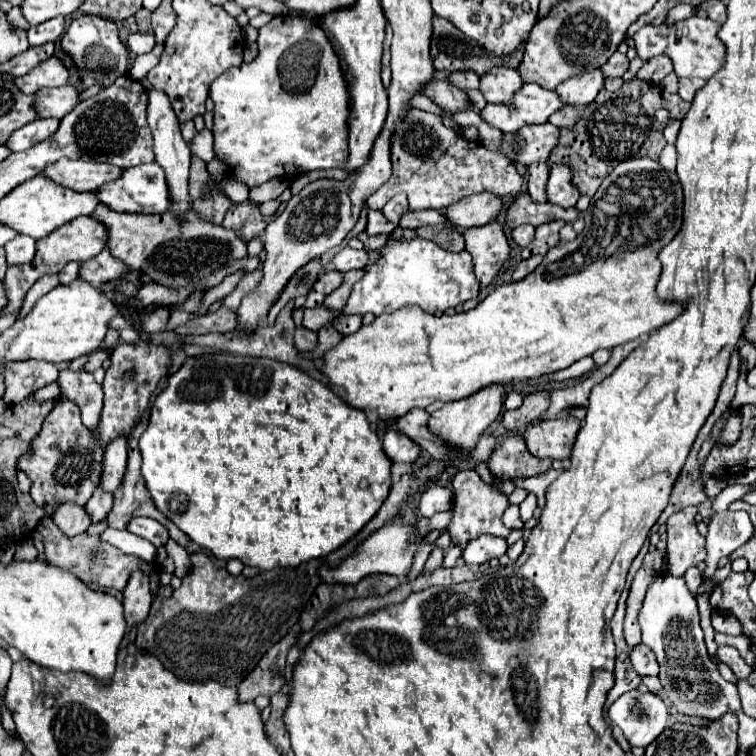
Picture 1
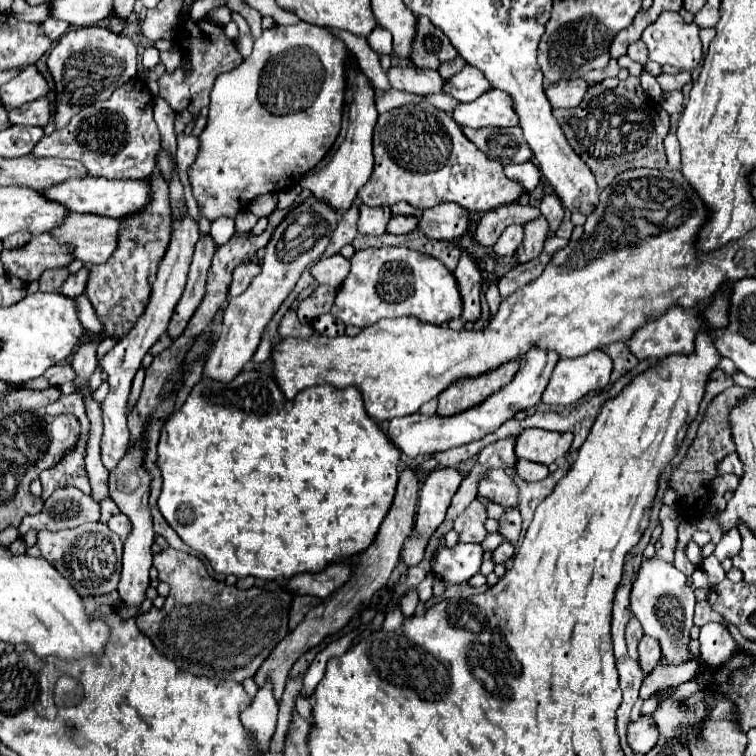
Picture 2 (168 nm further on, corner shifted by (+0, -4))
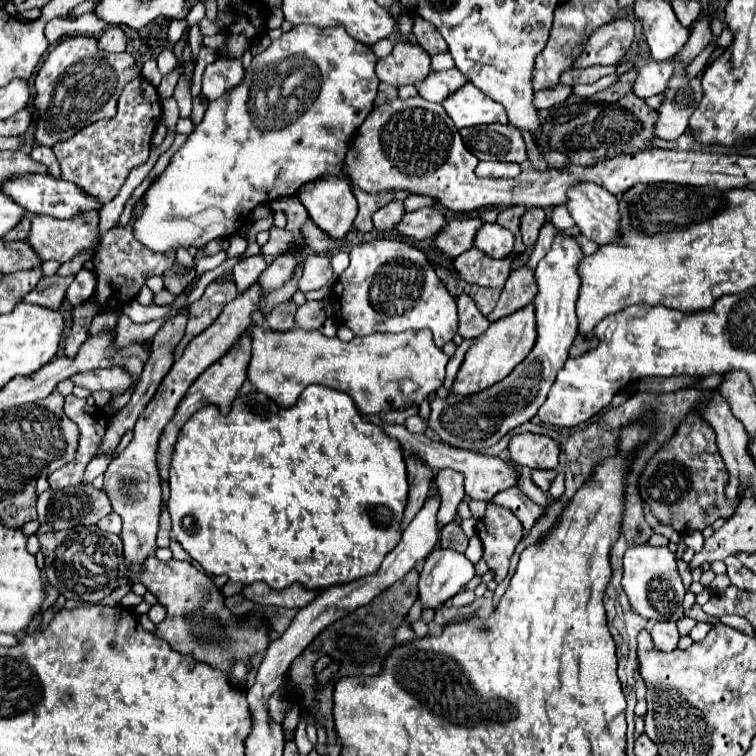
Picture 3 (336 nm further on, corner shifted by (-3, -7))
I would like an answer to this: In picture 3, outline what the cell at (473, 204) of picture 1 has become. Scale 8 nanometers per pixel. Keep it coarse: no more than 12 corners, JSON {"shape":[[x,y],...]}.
{"shape":[[436,206],[406,212],[396,230],[428,240],[444,230],[446,216]]}

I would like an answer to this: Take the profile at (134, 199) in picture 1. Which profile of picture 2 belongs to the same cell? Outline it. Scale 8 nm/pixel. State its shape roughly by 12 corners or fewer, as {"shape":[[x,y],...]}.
{"shape":[[67,179],[41,191],[71,213],[121,219],[149,203],[149,181]]}

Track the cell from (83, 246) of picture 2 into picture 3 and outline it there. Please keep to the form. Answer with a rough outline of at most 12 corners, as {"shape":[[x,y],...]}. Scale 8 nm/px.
{"shape":[[96,210],[70,220],[34,216],[26,242],[42,260],[98,250]]}

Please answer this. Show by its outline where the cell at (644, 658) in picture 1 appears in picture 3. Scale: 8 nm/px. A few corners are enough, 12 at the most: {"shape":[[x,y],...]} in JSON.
{"shape":[[656,622],[652,642],[662,652],[676,650],[680,634],[674,622]]}

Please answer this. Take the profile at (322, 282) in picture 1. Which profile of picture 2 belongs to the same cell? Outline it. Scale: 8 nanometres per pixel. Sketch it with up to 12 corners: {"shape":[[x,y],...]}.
{"shape":[[317,285],[297,307],[301,323],[329,313],[335,289]]}

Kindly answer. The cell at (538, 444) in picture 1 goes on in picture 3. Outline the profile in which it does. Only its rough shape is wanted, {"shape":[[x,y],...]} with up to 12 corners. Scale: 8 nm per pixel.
{"shape":[[516,434],[510,460],[526,468],[556,468],[560,446],[542,434]]}

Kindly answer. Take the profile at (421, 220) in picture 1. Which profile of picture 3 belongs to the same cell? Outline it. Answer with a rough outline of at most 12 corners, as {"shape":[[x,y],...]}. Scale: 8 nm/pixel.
{"shape":[[402,202],[378,210],[372,220],[378,232],[392,232],[404,216]]}

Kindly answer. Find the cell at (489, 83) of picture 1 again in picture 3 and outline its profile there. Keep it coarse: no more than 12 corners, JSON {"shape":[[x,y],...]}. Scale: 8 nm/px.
{"shape":[[460,70],[432,72],[418,82],[418,94],[428,102],[444,102],[468,84]]}

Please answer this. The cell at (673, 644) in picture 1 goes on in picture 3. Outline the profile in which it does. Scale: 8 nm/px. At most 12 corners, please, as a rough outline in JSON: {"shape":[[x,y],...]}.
{"shape":[[662,546],[624,554],[622,588],[654,622],[684,616],[686,588]]}

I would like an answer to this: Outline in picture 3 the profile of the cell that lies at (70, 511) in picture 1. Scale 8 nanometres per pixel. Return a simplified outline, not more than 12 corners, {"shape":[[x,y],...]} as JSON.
{"shape":[[92,484],[46,490],[38,522],[54,530],[96,524],[110,512]]}

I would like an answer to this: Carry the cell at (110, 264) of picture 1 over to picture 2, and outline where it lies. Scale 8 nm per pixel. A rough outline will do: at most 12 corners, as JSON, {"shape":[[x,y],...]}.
{"shape":[[85,265],[57,289],[65,297],[85,291],[89,267]]}

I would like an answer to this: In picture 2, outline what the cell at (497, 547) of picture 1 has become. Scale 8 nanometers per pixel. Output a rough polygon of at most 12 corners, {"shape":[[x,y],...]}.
{"shape":[[441,545],[431,571],[457,585],[479,573],[481,545]]}

